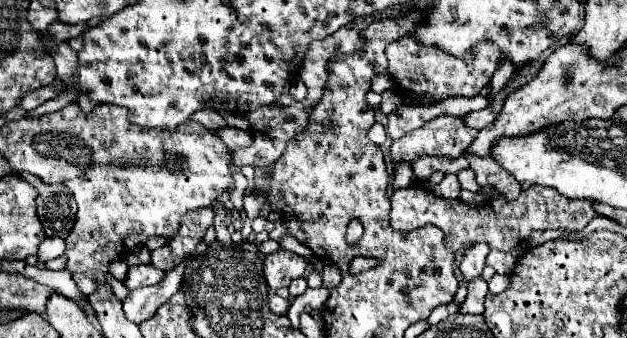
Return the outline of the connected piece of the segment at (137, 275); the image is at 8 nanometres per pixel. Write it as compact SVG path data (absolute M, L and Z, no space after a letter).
M136 265L130 267L128 277L126 277L126 287L132 291L136 287L144 287L144 285L156 285L158 281L162 281L166 273L160 269L154 269L152 265Z

